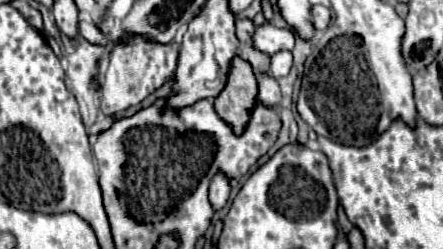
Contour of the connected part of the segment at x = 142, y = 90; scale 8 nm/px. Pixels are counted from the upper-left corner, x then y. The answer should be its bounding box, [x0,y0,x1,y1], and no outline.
[102,38,178,116]

